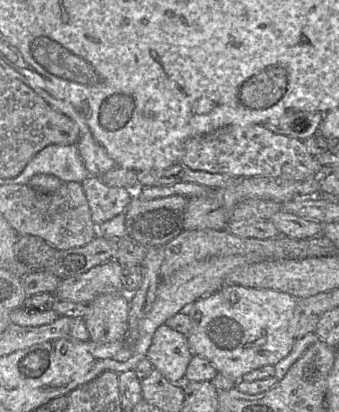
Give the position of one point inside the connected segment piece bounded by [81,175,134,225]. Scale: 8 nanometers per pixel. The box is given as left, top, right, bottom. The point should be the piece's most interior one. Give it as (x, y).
(105, 202)

